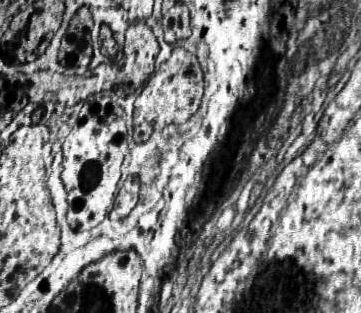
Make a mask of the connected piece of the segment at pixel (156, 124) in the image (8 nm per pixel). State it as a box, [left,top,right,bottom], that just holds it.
[135,47,203,141]

